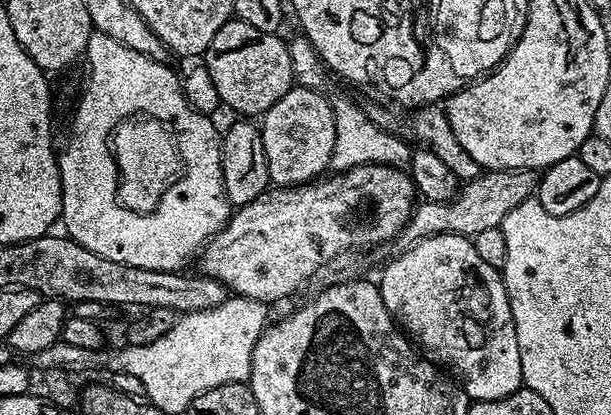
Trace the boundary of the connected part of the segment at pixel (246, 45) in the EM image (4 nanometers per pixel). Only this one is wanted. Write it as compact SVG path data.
M231 18L216 30L216 38L212 38L204 54L204 65L212 76L221 103L238 112L234 114L239 117L261 117L269 108L276 106L290 88L295 87L290 45L280 37L273 32L256 30L256 26L248 26L248 22L237 18Z

